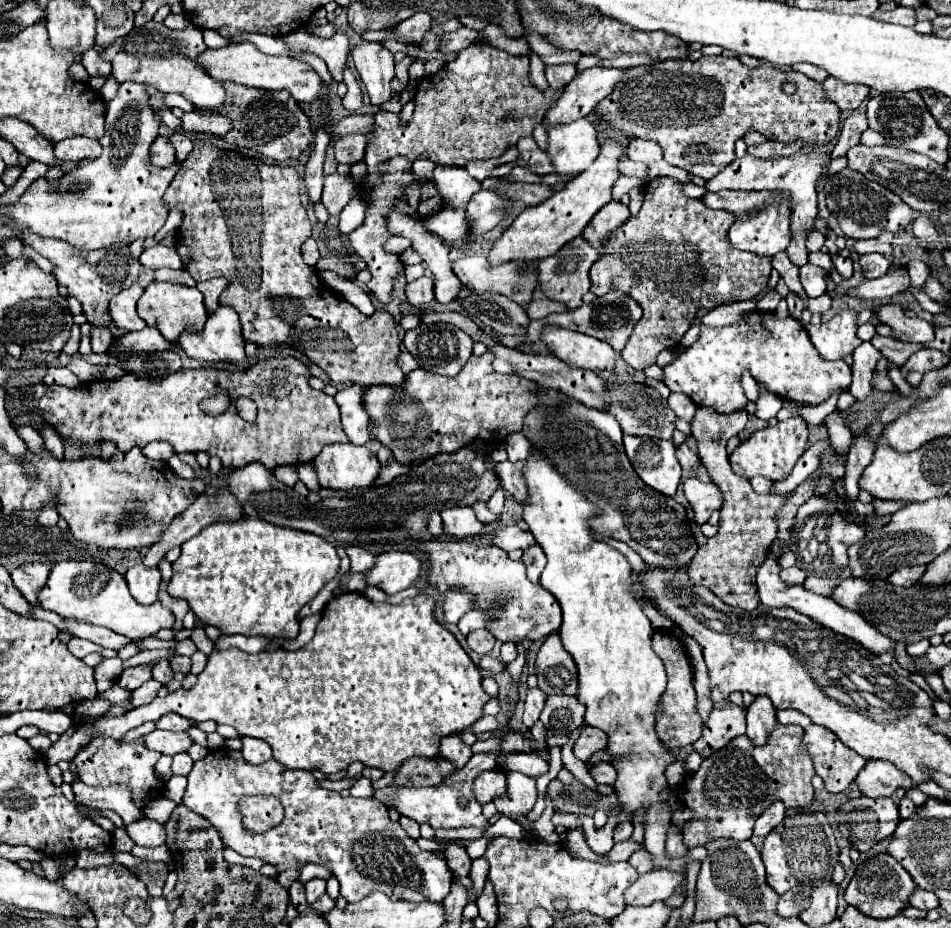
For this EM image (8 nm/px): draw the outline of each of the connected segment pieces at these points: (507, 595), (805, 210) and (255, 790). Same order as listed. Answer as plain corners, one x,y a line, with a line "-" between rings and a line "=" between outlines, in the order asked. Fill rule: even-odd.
440,539
418,543
418,549
430,561
428,585
436,587
440,593
448,589
470,593
474,597
474,609
488,611
490,621
486,623
486,627
498,641
536,641
546,639
560,629
562,609
554,595
538,583
530,583
526,579
524,563
512,561
506,551
476,541
=
798,151
798,155
792,157
780,157
780,159
754,159
750,155
742,159
734,159
728,167
724,167
716,177
706,181
706,191
722,191
722,189
742,189
742,191
762,191
762,189
780,189
790,193
792,197
792,243
786,249
790,261
798,267
808,263
808,251
806,251
806,235
814,227
814,219
818,215
818,203
816,203
816,179
822,173
824,165
830,163
830,153
820,151
=
226,747
210,751
194,763
188,775
184,805
210,819
228,847
244,857
256,857
278,867
278,873
320,861
338,879
340,893
350,903
366,897
370,891
382,891
390,899
438,903
450,893
454,881
446,861
422,851
400,823
390,821
386,805
376,797
344,799
336,791
322,789
310,771
286,769
276,759
254,767
242,759
240,751
-
250,795
276,797
284,805
284,821
264,833
246,831
238,801

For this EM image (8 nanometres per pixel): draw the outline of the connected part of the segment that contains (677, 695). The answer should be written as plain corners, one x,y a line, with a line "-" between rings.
664,631
654,633
652,649
662,659
662,663
666,665
666,673
668,673
668,687
662,695
662,707
658,713
658,735
662,743
670,749
692,745
702,735
702,719
698,717
698,711
696,711
696,693
694,693
692,665
690,665
688,653
680,639
666,635

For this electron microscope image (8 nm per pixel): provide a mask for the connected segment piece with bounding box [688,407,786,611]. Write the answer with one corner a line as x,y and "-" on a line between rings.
698,407
690,427
692,437
698,445
698,457
706,467
712,483
716,483
722,491
724,503
720,509
718,533
708,539
704,547
694,555
688,575
692,583
700,583
708,587
722,603
730,607
738,607
742,611
752,611
758,607
760,599
756,593
756,573
766,557
772,541
776,539
776,513
786,501
786,495
758,495
754,493
748,479
736,475
730,469
726,443
730,437
738,435
746,425
746,411
734,411
730,415
720,415
710,407

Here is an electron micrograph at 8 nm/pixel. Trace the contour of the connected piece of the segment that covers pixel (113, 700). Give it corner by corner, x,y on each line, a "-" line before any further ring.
112,685
112,689
96,695
96,699
106,699
106,701
110,701
110,705
120,705
120,703
124,703
128,697
130,697
130,693
128,693
128,691
120,691
118,685

